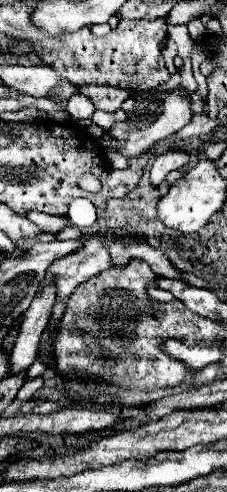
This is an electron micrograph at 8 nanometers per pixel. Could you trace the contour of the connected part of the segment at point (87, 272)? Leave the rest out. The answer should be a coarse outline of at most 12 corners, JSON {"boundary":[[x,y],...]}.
{"boundary":[[89,233],[77,251],[53,261],[37,293],[55,285],[67,301],[77,285],[113,267],[107,243],[141,243],[141,235]]}

